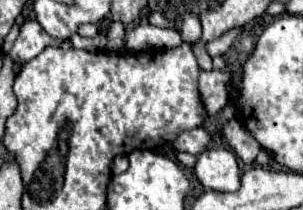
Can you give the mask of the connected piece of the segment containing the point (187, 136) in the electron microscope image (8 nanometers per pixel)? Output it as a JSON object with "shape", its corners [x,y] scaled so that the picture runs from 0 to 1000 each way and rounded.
{"shape":[[[634,610],[634,619],[607,619],[587,638],[587,657],[574,667],[574,705],[594,724],[620,724],[620,733],[660,733],[693,676],[693,648],[680,619],[667,610]]]}

